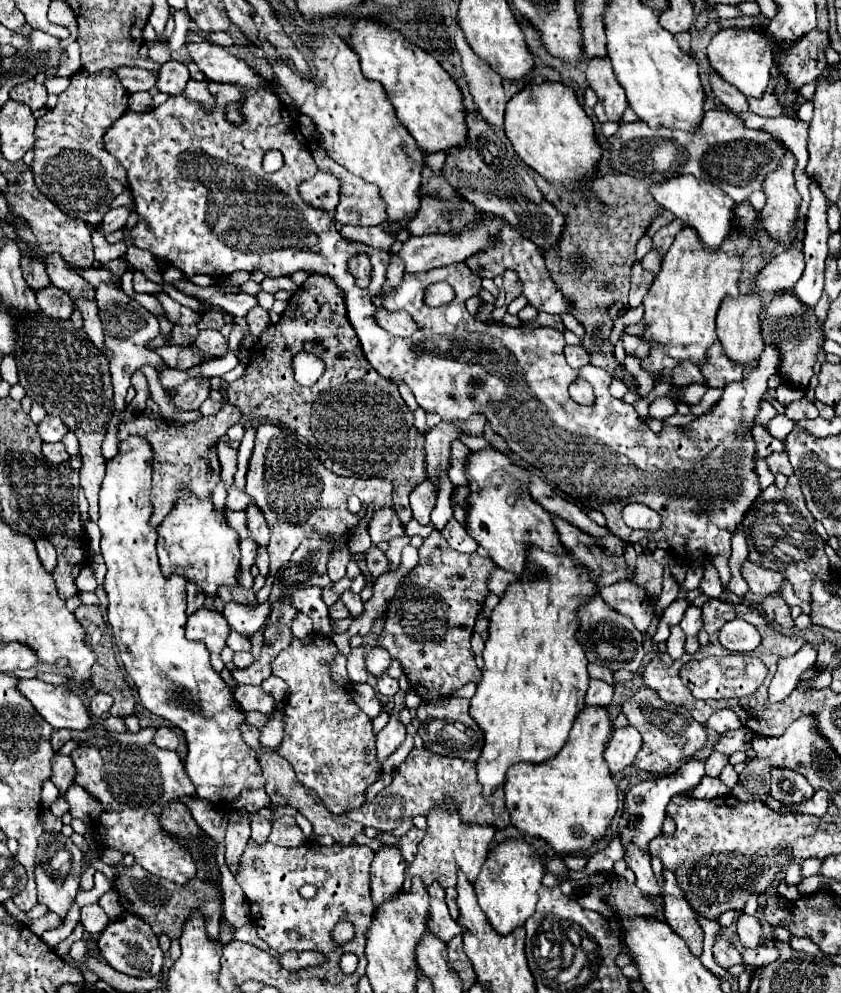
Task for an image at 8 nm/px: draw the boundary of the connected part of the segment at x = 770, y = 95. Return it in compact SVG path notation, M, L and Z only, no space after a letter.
M770 90L760 100L748 98L748 104L750 104L750 112L758 116L782 116L784 114L784 106L780 104L780 100L776 100L776 94Z

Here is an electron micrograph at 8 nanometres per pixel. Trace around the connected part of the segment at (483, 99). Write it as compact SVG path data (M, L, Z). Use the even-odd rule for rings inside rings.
M456 26L456 50L462 58L462 68L466 72L466 82L470 94L478 106L478 112L484 116L486 122L502 126L504 124L504 90L502 78L480 58L472 52L470 44L464 40L460 26Z

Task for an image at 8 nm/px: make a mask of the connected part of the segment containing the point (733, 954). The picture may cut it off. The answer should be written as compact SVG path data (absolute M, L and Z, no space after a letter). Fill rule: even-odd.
M718 940L714 944L714 960L724 966L724 968L730 968L734 964L740 964L742 962L742 954L736 950L736 946L728 940Z

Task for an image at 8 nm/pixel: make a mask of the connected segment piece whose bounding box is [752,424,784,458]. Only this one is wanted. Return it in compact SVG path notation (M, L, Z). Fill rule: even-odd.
M756 424L752 428L752 436L756 438L756 452L758 452L760 458L770 456L772 452L784 452L784 442L772 438L764 426Z

